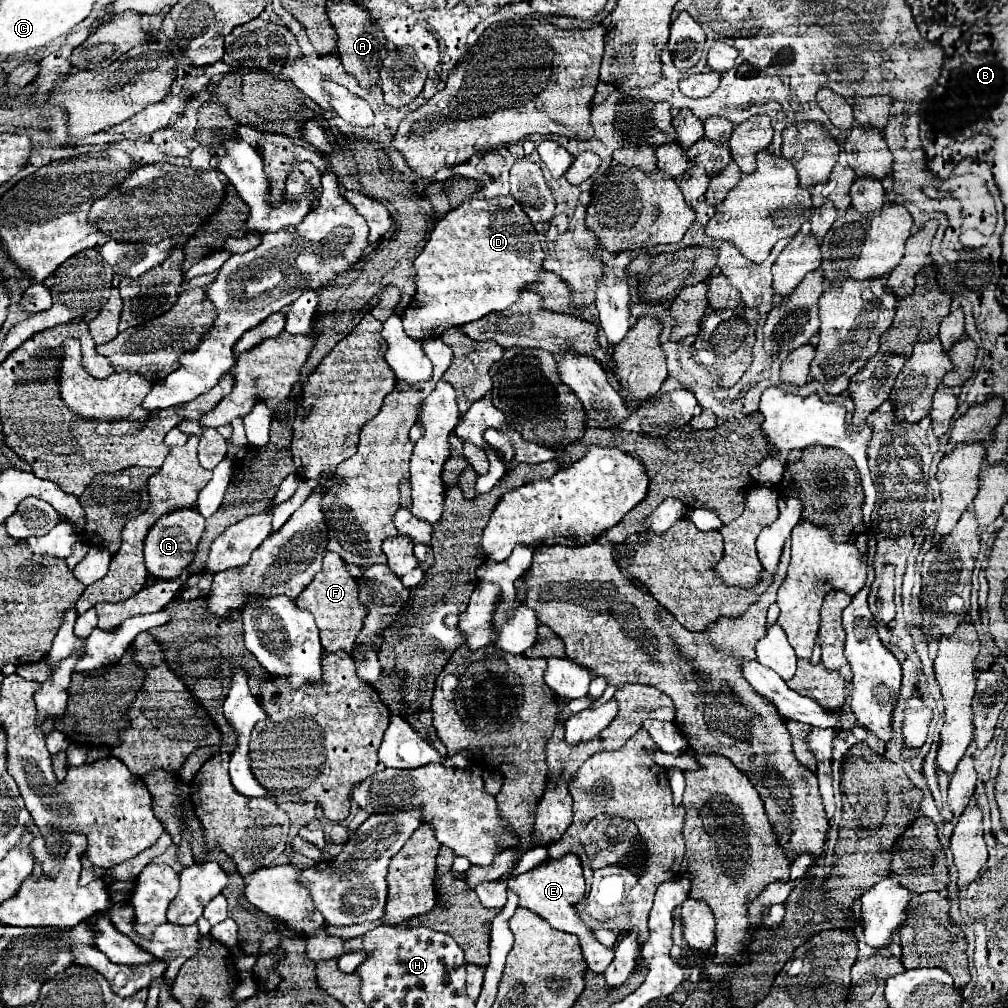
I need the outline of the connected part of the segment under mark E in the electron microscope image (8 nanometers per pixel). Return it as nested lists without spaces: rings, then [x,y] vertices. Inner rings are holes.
[[[564,855],[562,859],[548,859],[542,865],[530,869],[528,873],[522,873],[518,877],[512,877],[508,881],[508,887],[512,887],[512,891],[516,891],[518,899],[520,899],[520,907],[530,909],[532,913],[540,915],[542,919],[546,919],[554,929],[562,929],[568,931],[572,935],[576,935],[580,939],[580,947],[582,947],[582,955],[584,961],[588,965],[590,971],[594,973],[602,973],[608,963],[614,957],[614,951],[600,945],[594,937],[592,931],[582,923],[582,919],[576,913],[576,903],[582,901],[586,887],[584,887],[584,877],[582,877],[582,867],[580,867],[580,859],[576,855]]]

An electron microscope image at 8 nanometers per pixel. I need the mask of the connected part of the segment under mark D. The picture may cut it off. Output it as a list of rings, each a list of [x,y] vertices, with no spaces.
[[[512,195],[462,203],[436,223],[422,253],[414,261],[416,295],[400,315],[404,333],[412,339],[424,341],[440,337],[446,329],[476,321],[492,311],[504,311],[518,299],[518,293],[526,283],[536,281],[536,273],[542,269],[542,259],[544,251],[538,233]]]

